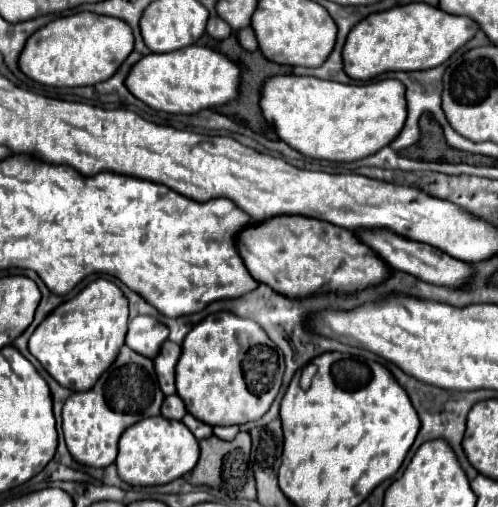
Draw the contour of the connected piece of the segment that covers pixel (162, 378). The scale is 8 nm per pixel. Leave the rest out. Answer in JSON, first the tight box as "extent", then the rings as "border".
{"extent":[154,340,182,394],"border":[[[166,340],[158,352],[158,356],[154,358],[154,368],[156,368],[156,376],[160,382],[162,392],[168,394],[176,394],[176,386],[174,386],[174,366],[180,358],[182,348],[170,340]]]}

